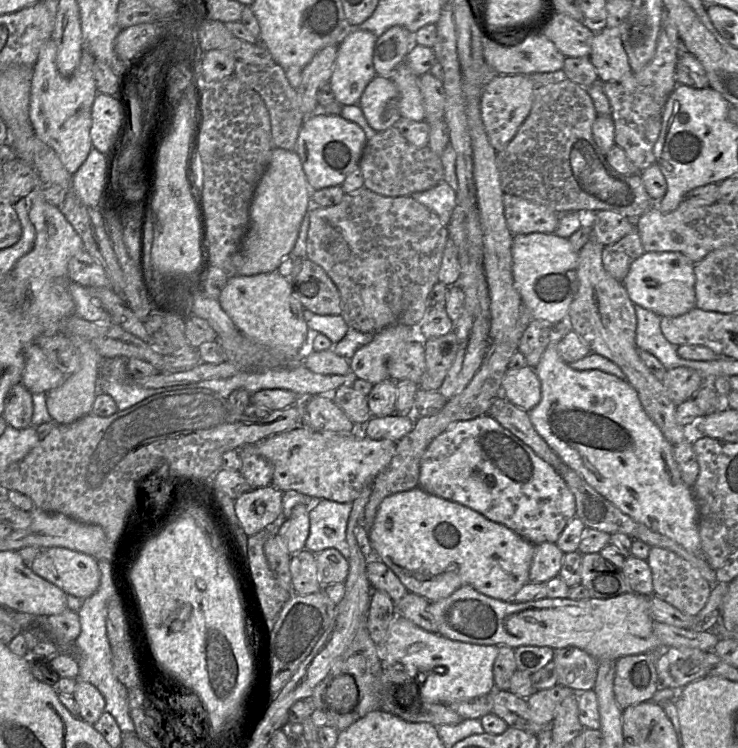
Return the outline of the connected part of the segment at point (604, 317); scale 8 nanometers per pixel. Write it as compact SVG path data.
M592 230L592 235L591 238L589 239L589 241L580 249L580 251L578 252L578 266L577 266L577 279L578 279L578 288L576 291L576 294L570 304L569 307L569 318L570 318L570 322L572 325L572 329L588 344L588 346L590 347L592 352L595 352L597 354L600 354L608 359L610 359L611 361L613 361L614 363L616 363L621 370L624 372L625 376L626 376L626 380L630 383L630 385L637 391L639 399L641 401L641 404L645 410L645 412L648 414L648 416L655 422L655 424L659 427L659 429L662 431L662 433L664 434L665 438L673 445L677 445L680 444L682 442L684 442L685 440L687 440L688 438L691 438L691 436L693 436L690 428L686 428L684 426L682 426L676 418L676 408L677 406L674 404L674 402L671 400L671 398L669 397L669 394L664 386L664 384L662 383L661 380L659 380L656 376L654 376L654 374L652 374L650 372L650 370L645 366L645 364L641 361L639 355L638 355L638 351L637 351L637 346L636 346L636 325L637 325L637 320L636 320L636 312L635 312L635 307L634 307L634 303L632 302L632 300L629 298L627 290L624 286L624 284L615 279L614 277L612 277L605 269L602 263L602 251L603 251L604 246L599 243L593 236L593 230Z

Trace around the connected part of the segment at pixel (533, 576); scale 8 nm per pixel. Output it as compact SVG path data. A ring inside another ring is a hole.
M542 542L535 545L529 582L547 582L557 576L561 569L564 552L555 543Z

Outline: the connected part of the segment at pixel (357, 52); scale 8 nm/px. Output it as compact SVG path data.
M352 28L339 43L329 84L342 105L358 105L365 87L377 75L373 65L377 38L368 30Z

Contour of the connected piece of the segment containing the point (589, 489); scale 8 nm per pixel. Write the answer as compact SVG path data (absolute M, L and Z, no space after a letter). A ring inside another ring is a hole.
M562 465L559 475L574 495L576 517L586 527L609 534L623 533L631 537L633 531L641 525L614 506L568 465Z

